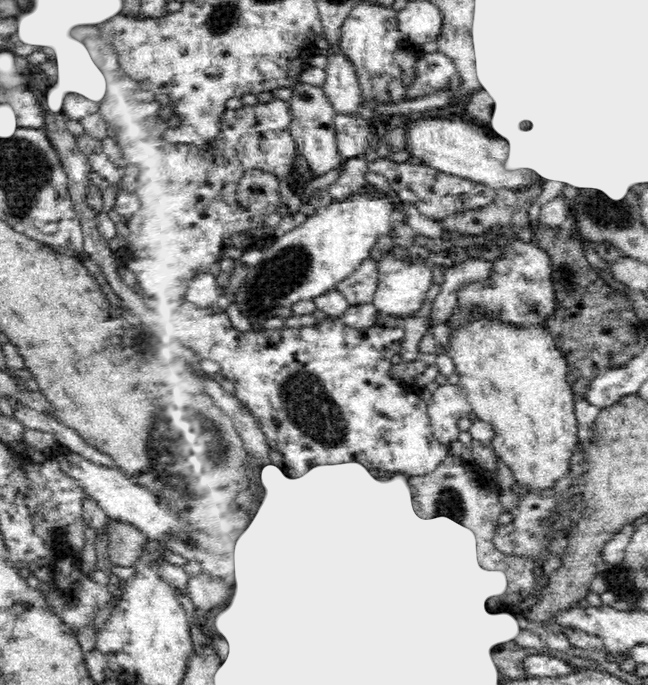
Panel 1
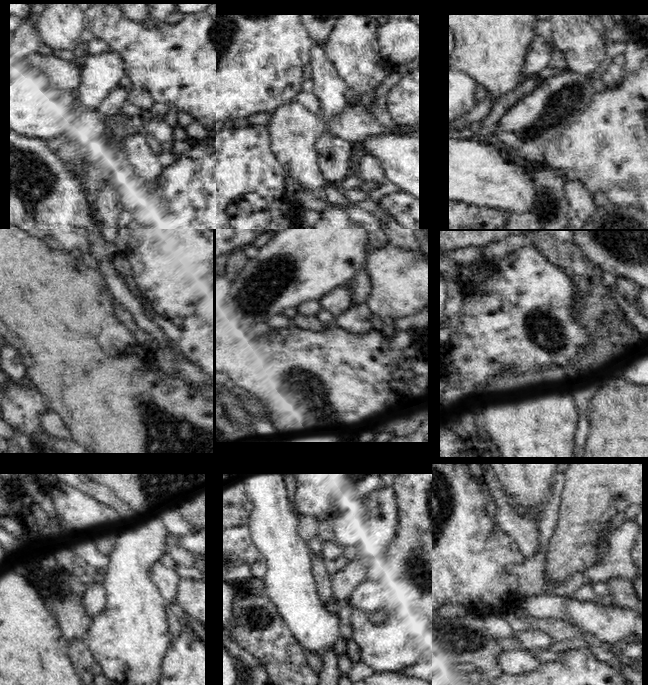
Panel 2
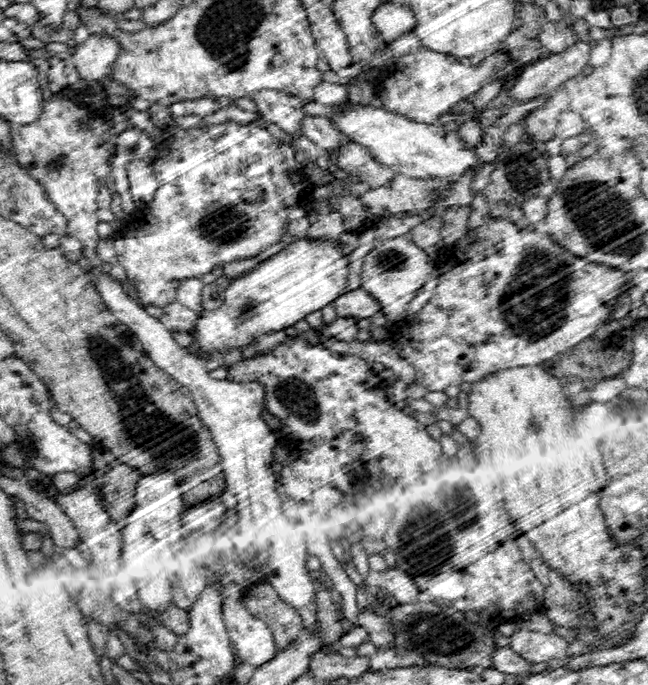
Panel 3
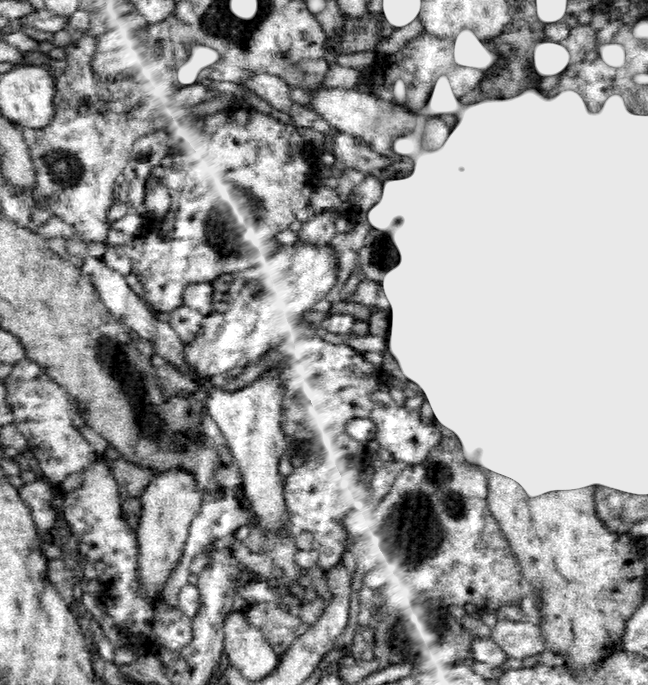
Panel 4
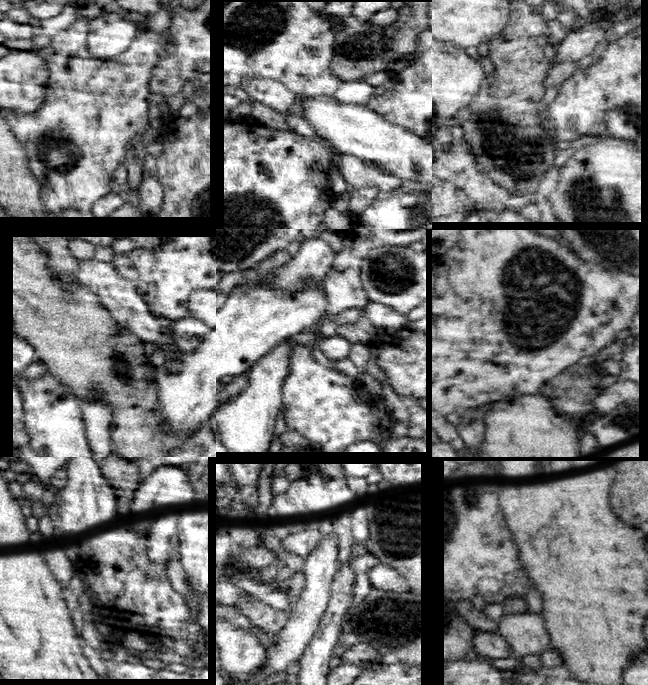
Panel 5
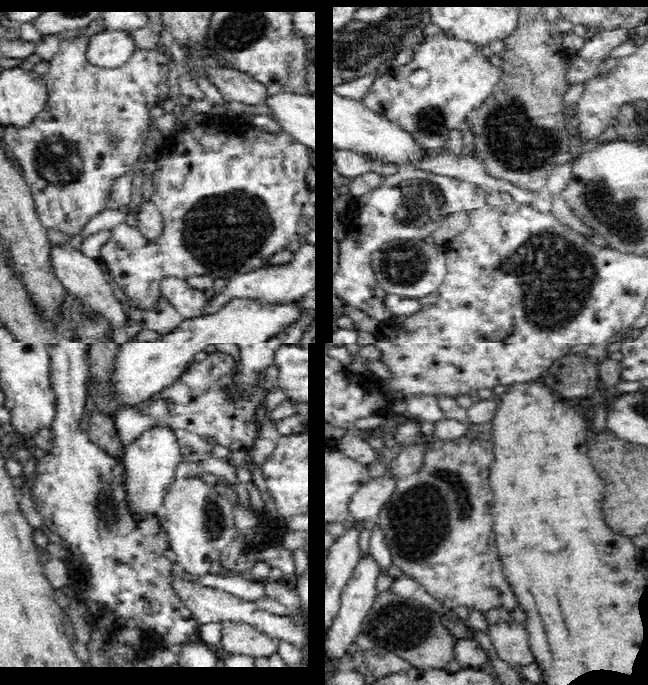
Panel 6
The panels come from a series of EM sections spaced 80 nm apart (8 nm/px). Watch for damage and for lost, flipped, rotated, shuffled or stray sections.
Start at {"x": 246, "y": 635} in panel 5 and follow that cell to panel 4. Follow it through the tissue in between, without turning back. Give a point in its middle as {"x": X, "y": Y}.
{"x": 247, "y": 648}

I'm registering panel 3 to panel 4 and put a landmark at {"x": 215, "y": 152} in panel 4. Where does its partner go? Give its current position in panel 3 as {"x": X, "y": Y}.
{"x": 215, "y": 161}

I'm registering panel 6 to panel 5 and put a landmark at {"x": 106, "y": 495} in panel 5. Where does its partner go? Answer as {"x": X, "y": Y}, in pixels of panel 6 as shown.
{"x": 94, "y": 462}

